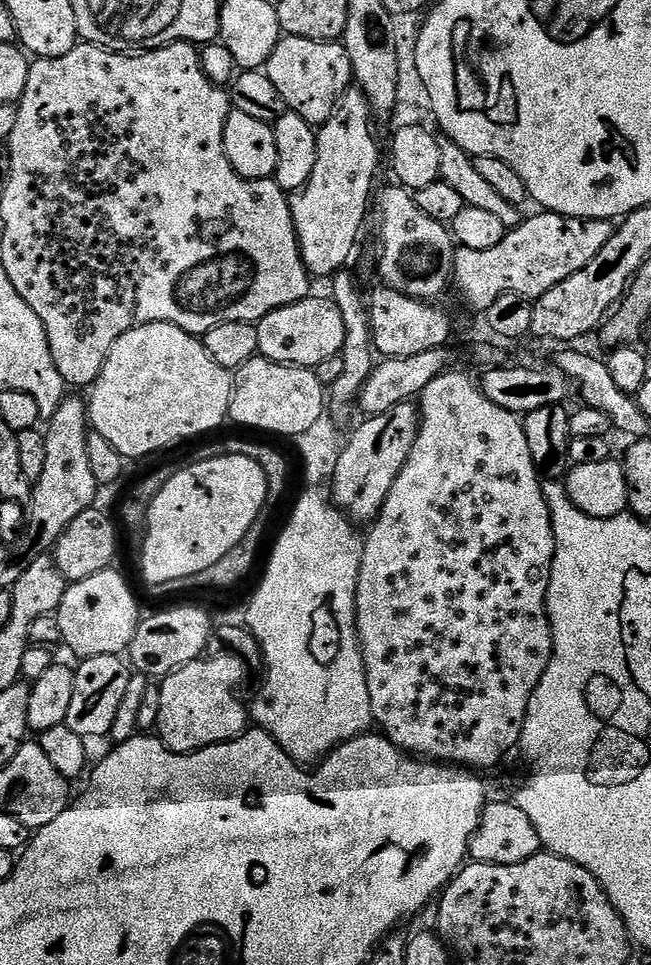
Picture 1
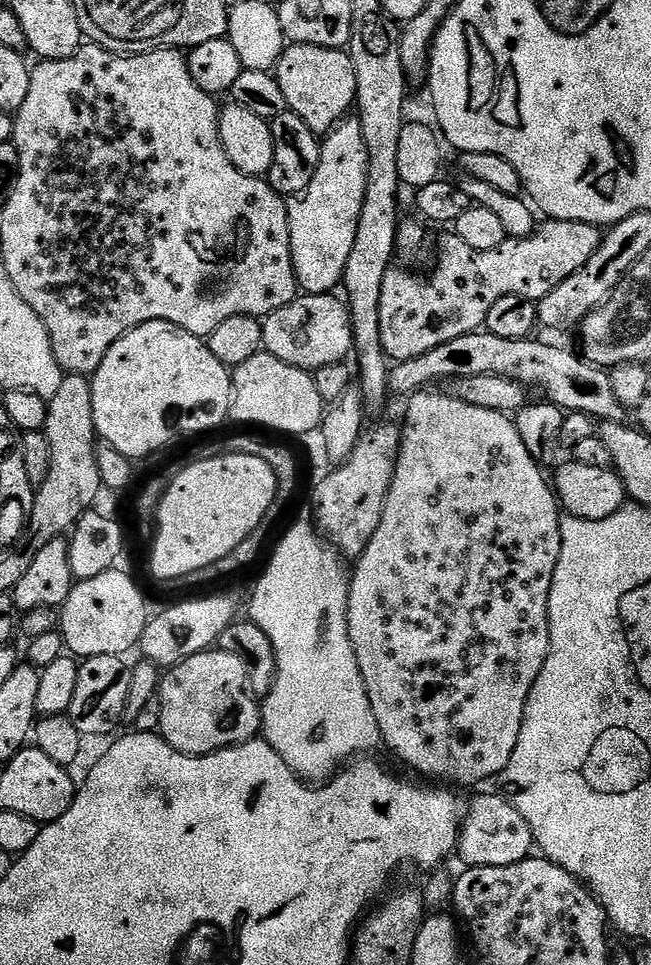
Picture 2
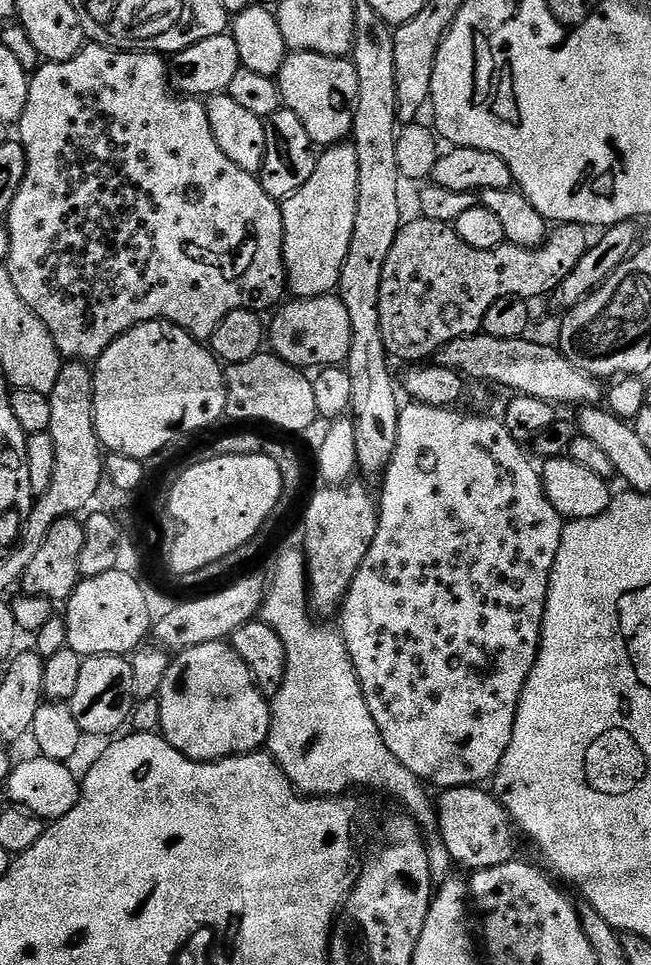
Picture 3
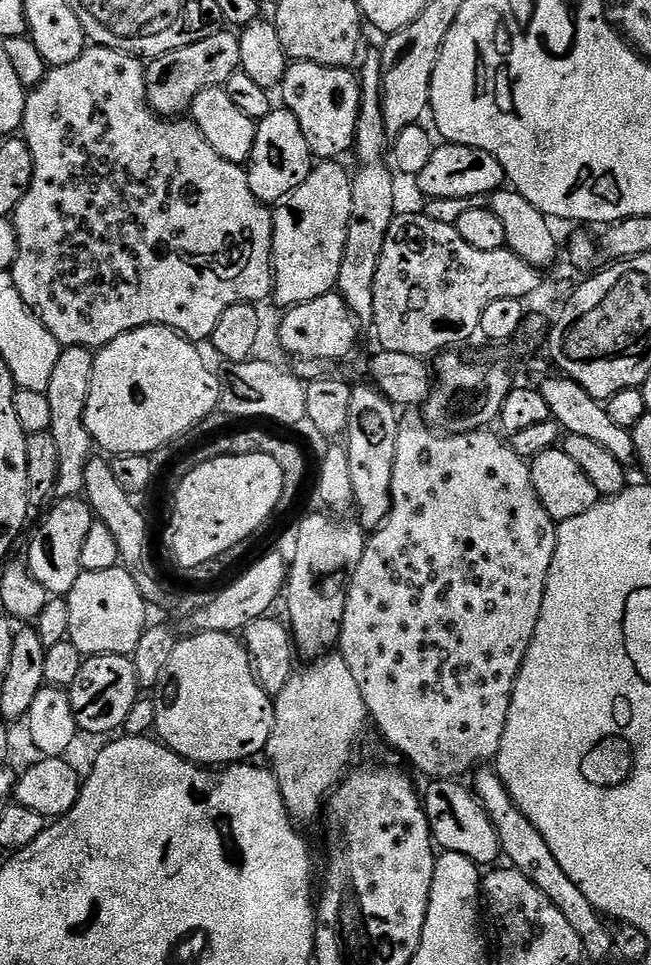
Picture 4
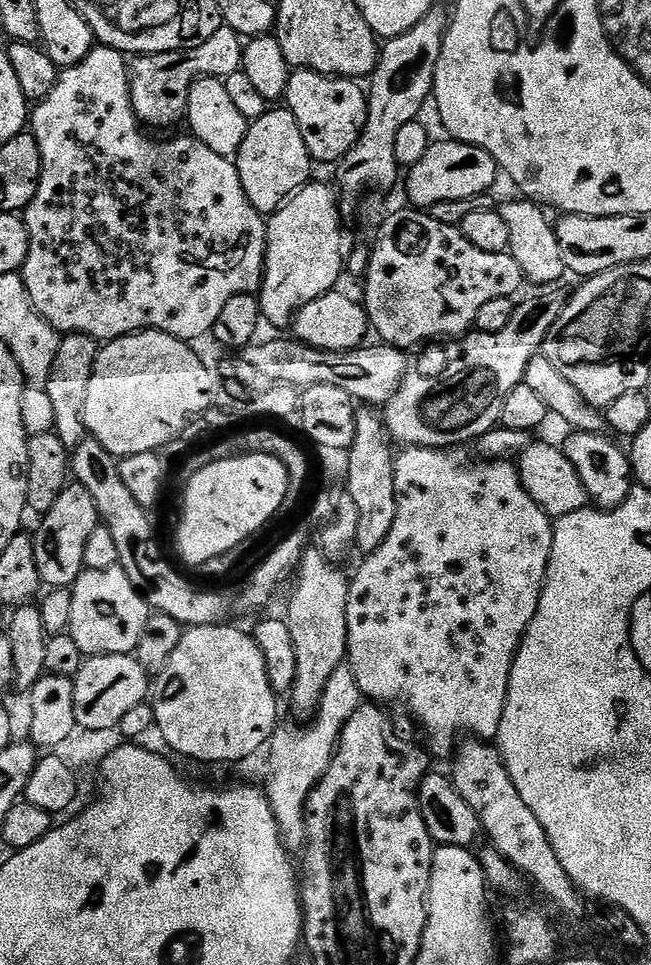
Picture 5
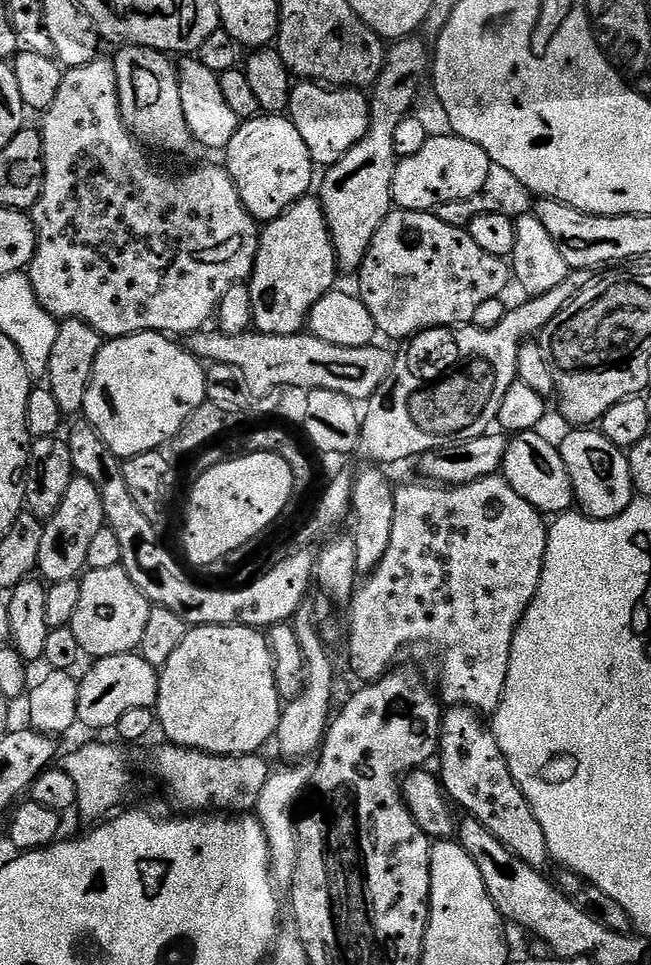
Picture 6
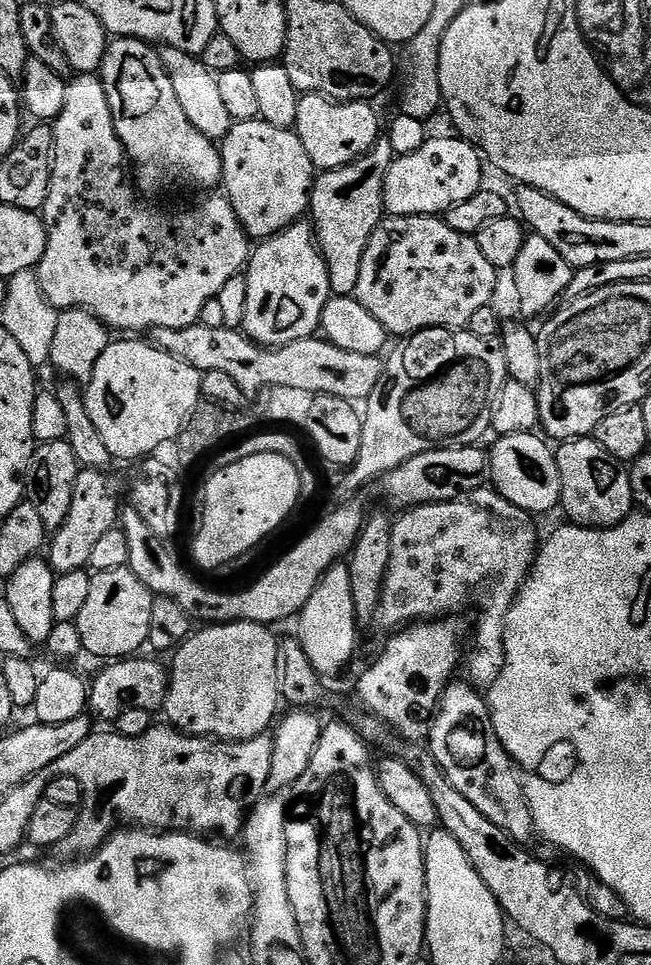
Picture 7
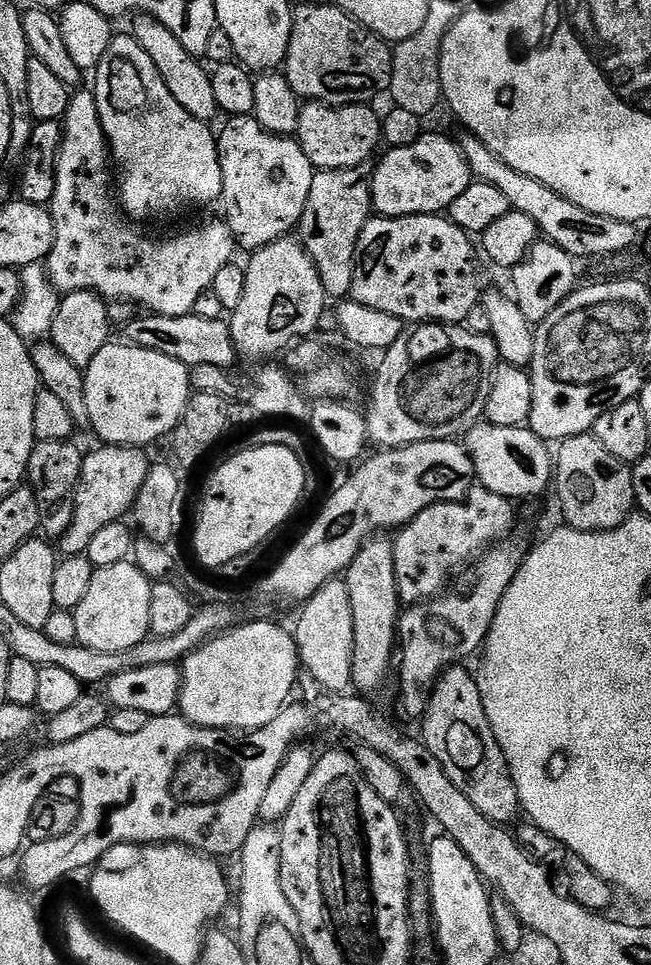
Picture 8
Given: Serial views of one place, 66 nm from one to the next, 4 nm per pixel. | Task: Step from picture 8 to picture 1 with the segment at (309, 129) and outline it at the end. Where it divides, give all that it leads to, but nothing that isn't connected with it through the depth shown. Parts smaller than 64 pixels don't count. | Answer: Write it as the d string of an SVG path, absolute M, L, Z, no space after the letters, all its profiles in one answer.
M285 35L274 46L266 71L278 94L282 94L288 111L313 126L325 124L331 118L345 92L354 84L350 54L346 54L343 43L327 40Z

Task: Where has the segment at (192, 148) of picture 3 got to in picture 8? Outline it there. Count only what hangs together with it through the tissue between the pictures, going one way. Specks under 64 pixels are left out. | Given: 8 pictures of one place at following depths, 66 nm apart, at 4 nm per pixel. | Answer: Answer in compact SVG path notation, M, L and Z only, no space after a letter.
M92 90L72 92L72 101L64 119L64 137L58 154L58 170L54 182L54 198L50 205L54 222L54 246L46 261L48 277L57 292L97 292L105 301L129 300L141 304L143 311L158 316L190 316L197 311L196 303L211 289L214 277L222 266L233 263L232 251L238 245L232 239L232 231L223 219L216 218L209 224L200 224L189 232L177 236L164 236L159 240L143 232L139 223L133 222L122 211L114 195L114 164L102 120L98 114L98 102Z

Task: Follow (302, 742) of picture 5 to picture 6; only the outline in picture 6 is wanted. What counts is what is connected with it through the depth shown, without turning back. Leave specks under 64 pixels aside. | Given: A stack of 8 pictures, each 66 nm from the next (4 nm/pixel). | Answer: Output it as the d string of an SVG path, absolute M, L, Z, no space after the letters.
M300 762L293 763L292 768L280 768L269 775L264 784L262 794L258 798L254 815L264 828L268 839L268 859L272 870L272 883L277 889L291 889L294 870L298 862L298 834L296 833L296 818L294 809L303 797L305 788L308 787L309 769Z

